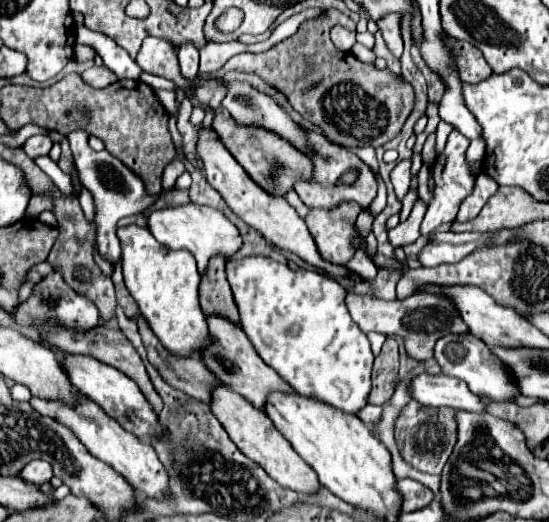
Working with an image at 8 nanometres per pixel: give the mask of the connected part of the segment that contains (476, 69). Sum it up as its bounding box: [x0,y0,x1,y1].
[442,31,492,83]

